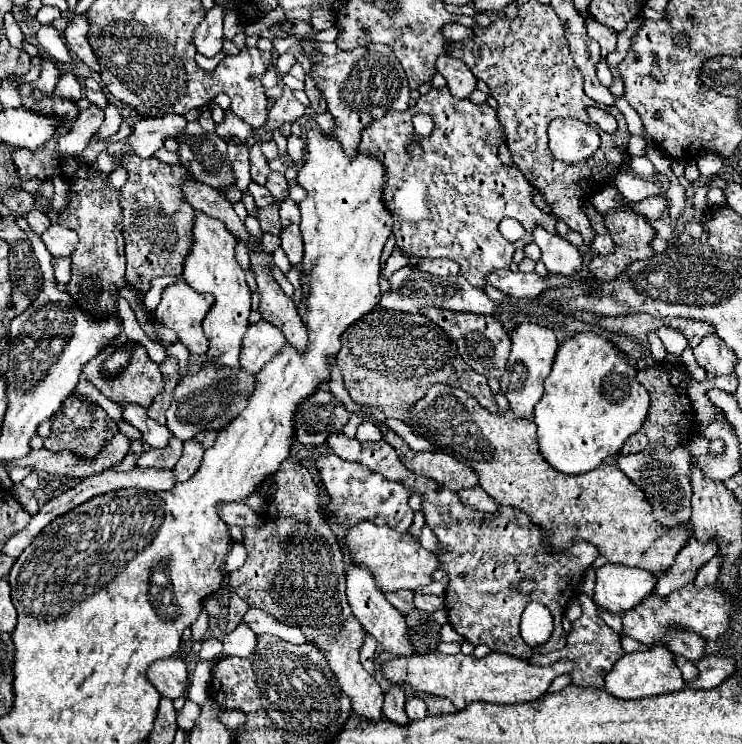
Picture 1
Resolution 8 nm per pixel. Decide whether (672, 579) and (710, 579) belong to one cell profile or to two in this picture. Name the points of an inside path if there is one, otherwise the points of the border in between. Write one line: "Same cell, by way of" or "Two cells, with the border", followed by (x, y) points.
Two cells, with the border (693, 583), (694, 579), (696, 578), (696, 575), (698, 574), (698, 571), (708, 561), (710, 561), (712, 557), (714, 557), (716, 551)

